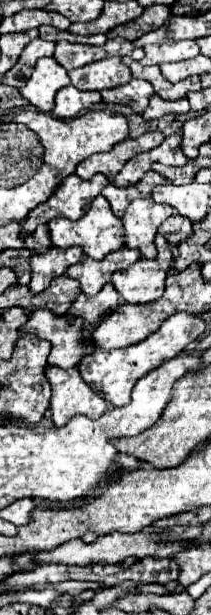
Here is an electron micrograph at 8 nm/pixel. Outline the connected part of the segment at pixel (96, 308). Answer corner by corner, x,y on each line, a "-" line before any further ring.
107,283
95,297
87,297
81,293
73,301
69,315
77,315
89,323
97,323
103,315
111,313
117,305
119,305
119,293
115,291
115,287
111,283

